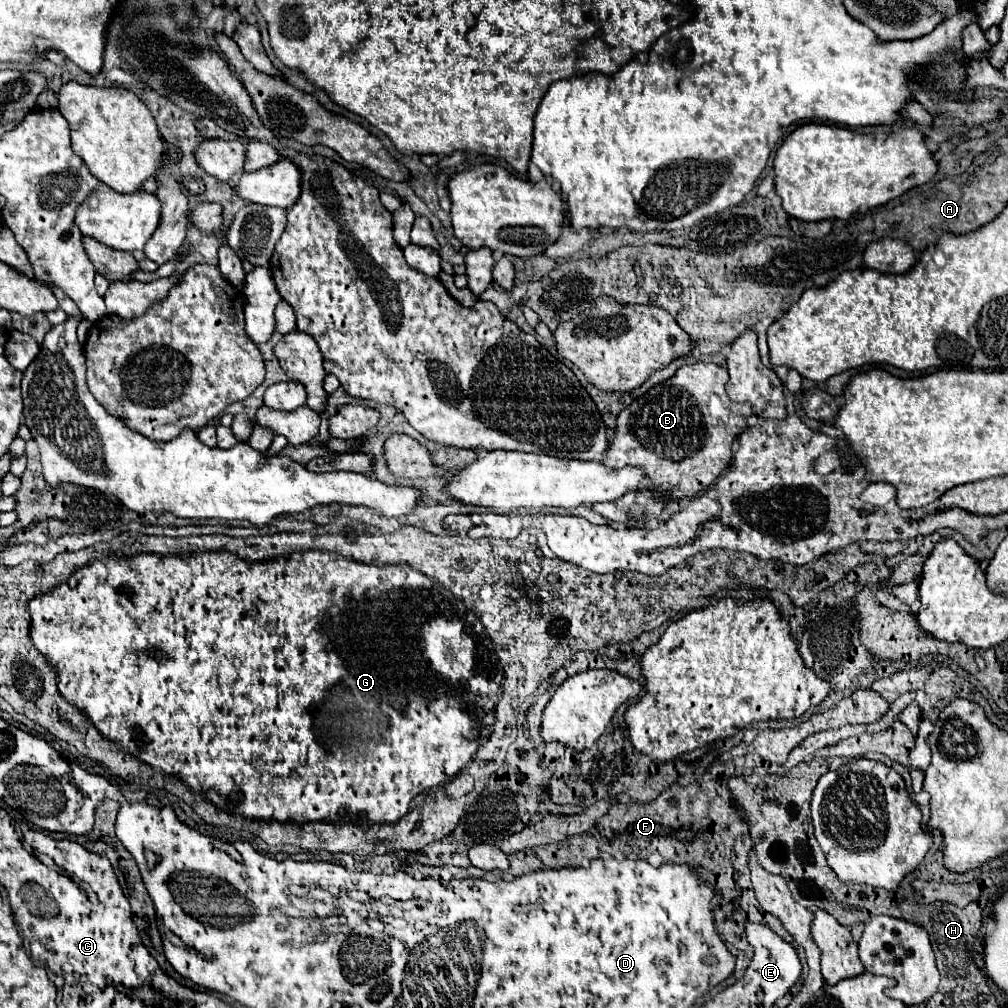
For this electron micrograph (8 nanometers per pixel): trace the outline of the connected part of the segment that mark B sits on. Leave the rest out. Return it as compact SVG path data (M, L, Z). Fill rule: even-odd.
M685 364L681 366L673 378L667 382L653 386L651 392L639 396L631 406L627 406L617 416L615 436L611 438L609 450L605 452L603 464L609 468L623 468L623 466L641 466L645 468L645 476L649 476L651 490L661 490L663 484L669 484L669 496L679 500L683 496L695 496L709 484L717 480L717 476L727 470L733 460L733 442L735 438L747 430L747 418L751 416L749 404L731 402L725 394L725 384L729 376L727 370L717 364Z

